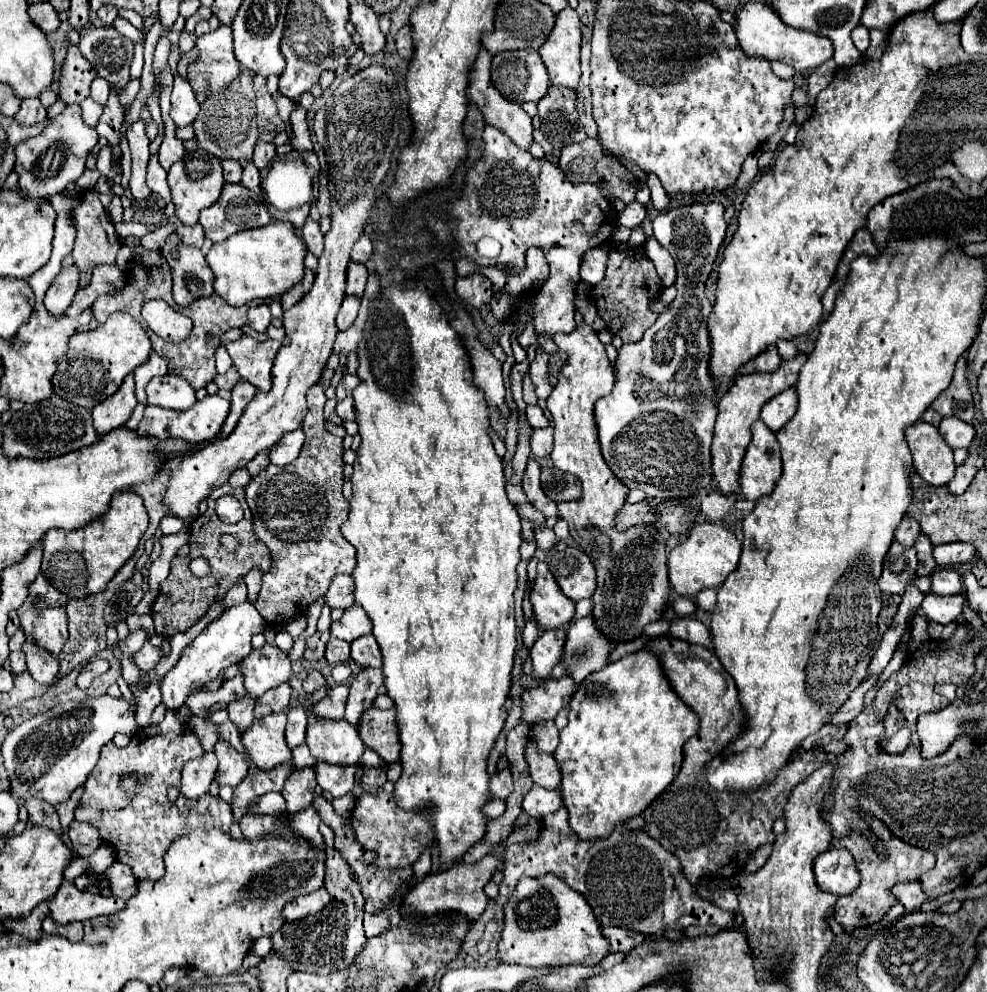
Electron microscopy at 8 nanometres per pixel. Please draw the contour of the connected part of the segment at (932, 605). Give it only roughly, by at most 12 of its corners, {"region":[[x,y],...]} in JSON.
{"region":[[926,594],[922,612],[938,624],[950,624],[964,606],[964,596]]}

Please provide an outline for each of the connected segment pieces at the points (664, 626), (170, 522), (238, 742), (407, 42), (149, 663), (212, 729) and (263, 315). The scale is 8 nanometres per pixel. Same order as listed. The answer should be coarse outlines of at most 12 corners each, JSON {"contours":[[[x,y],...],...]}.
{"contours":[[[666,620],[652,622],[644,628],[646,636],[668,634]],[[164,516],[162,534],[176,534],[186,526],[178,516]],[[228,720],[218,726],[220,740],[230,742],[248,758],[238,728]],[[412,28],[396,34],[398,54],[406,60],[414,54]],[[146,642],[134,656],[132,662],[148,672],[160,660],[156,646]],[[192,716],[190,728],[200,738],[204,752],[218,742],[216,726]],[[268,306],[248,310],[248,326],[266,332],[270,326]]]}

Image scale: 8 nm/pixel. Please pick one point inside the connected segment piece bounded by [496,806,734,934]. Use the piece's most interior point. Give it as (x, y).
(631, 881)

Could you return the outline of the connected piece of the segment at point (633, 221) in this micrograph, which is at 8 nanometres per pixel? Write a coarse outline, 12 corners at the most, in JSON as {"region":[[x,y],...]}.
{"region":[[632,202],[618,214],[618,224],[626,228],[642,226],[646,208]]}

